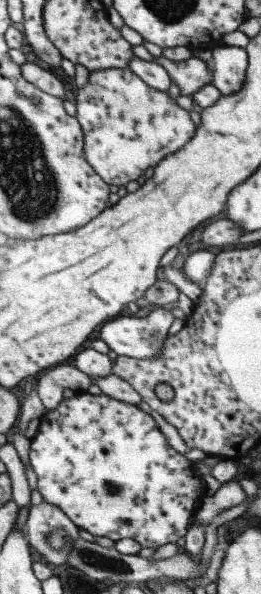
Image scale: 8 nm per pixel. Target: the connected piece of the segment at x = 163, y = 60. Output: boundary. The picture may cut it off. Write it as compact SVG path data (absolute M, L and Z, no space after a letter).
M164 55L154 56L154 62L168 70L174 84L179 87L179 92L184 96L192 96L200 88L213 83L213 72L208 64L198 56L192 56L192 58L180 62L171 61Z

